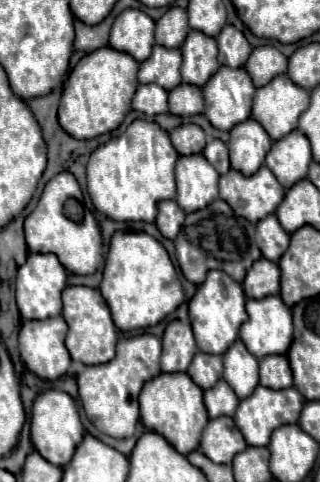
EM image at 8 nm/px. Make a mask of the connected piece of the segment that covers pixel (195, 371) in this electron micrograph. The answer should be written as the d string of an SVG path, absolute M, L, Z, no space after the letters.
M198 351L186 373L196 385L200 385L202 389L210 389L210 385L214 385L218 377L222 377L222 357Z

